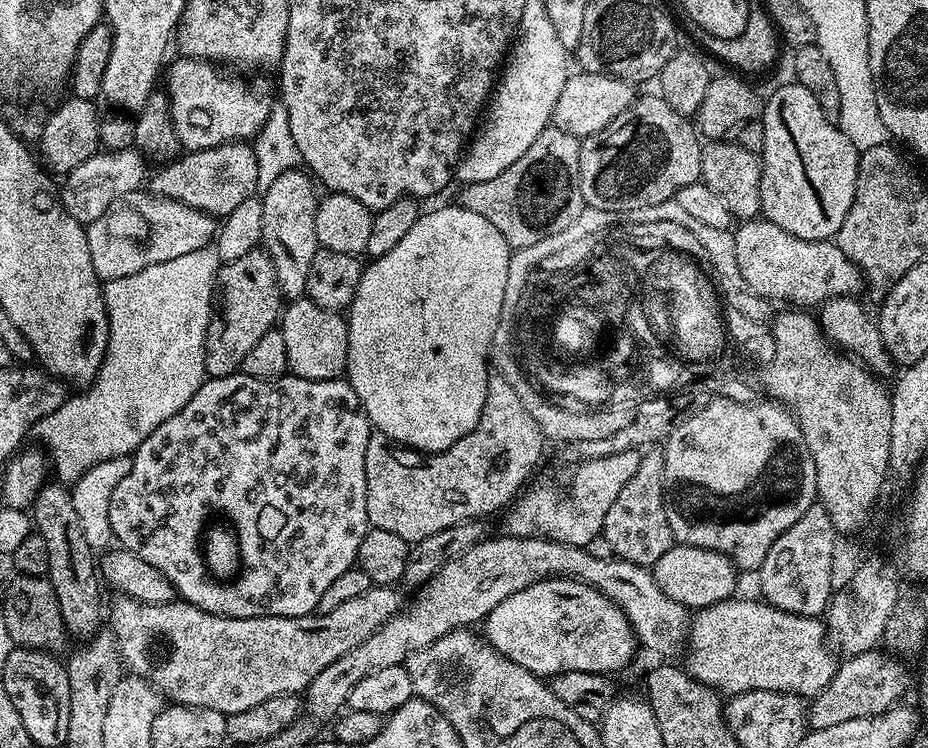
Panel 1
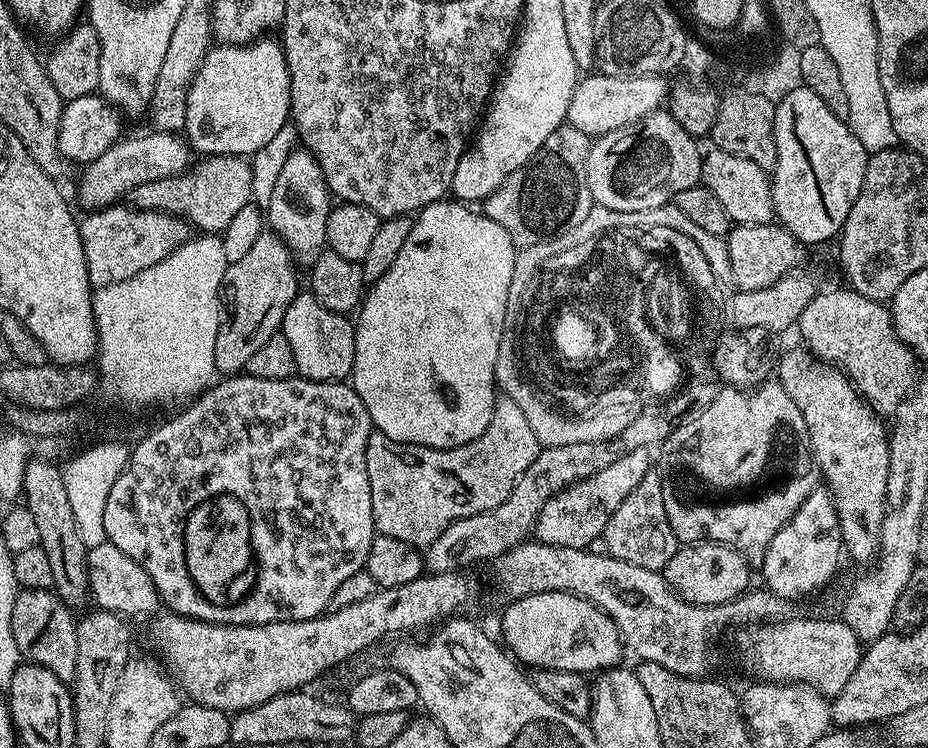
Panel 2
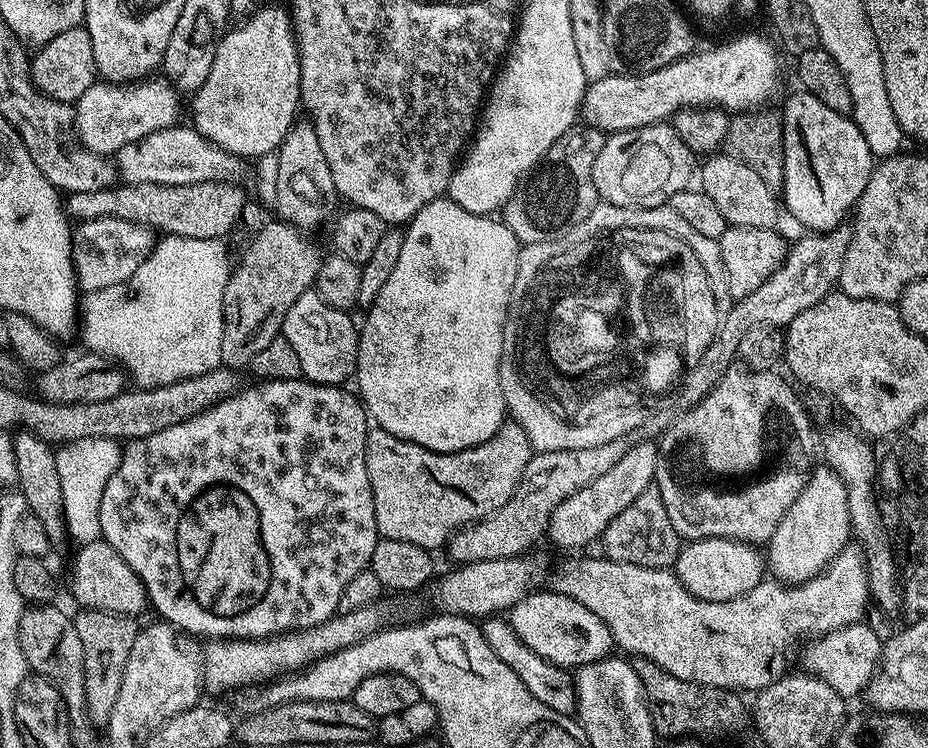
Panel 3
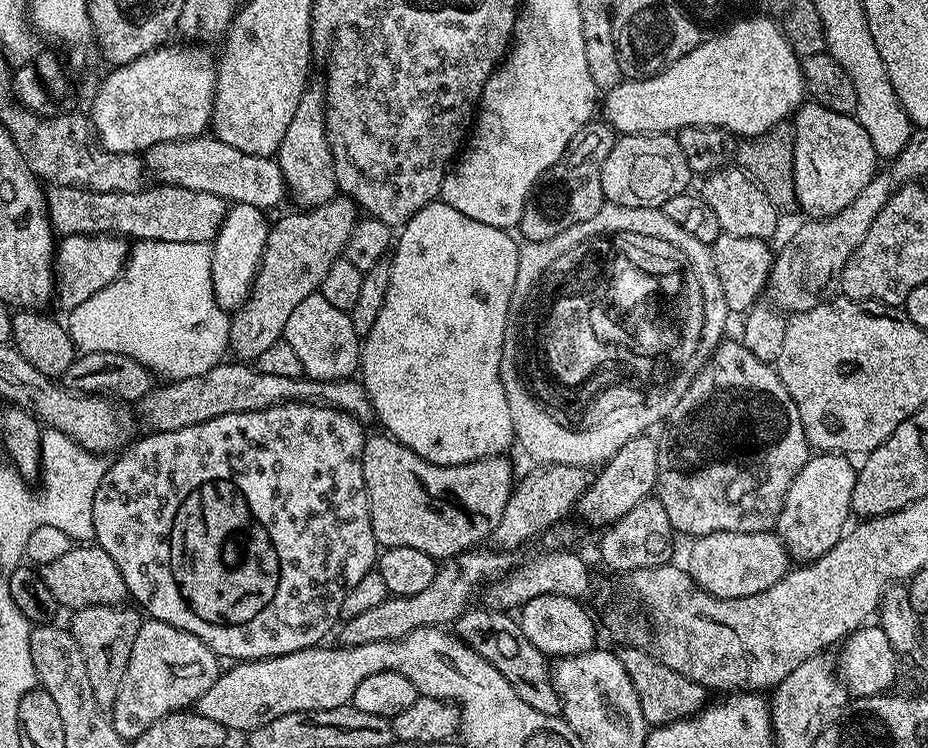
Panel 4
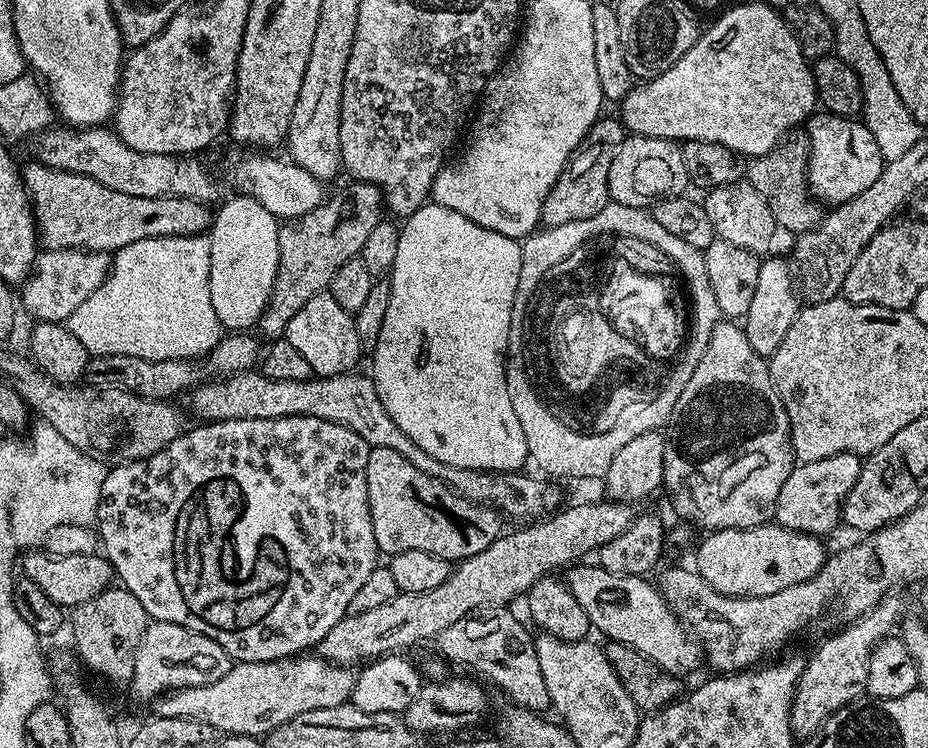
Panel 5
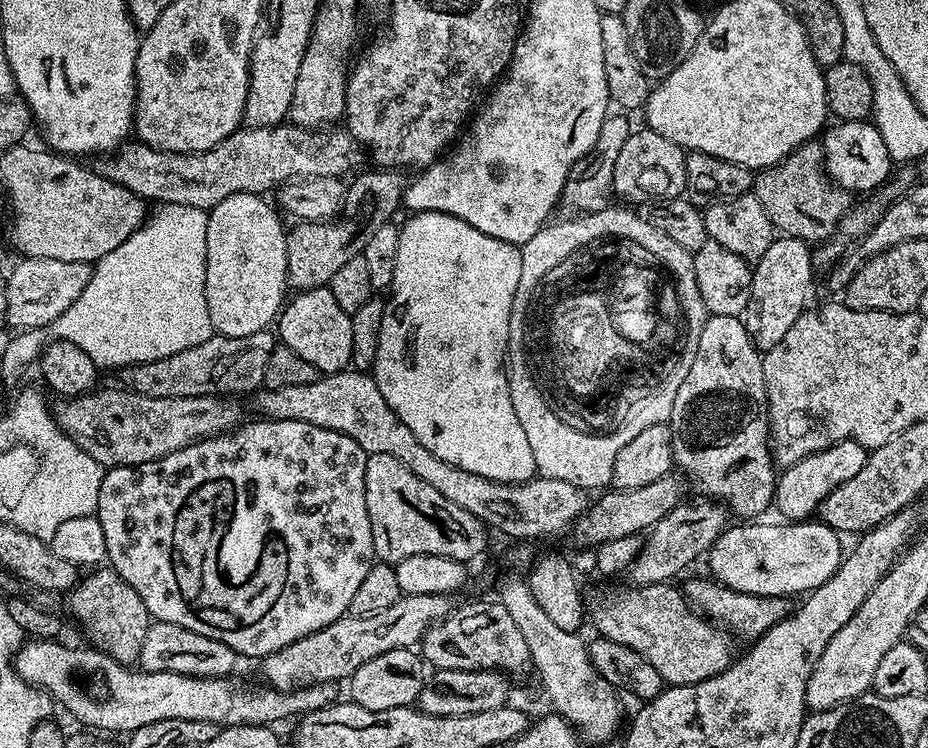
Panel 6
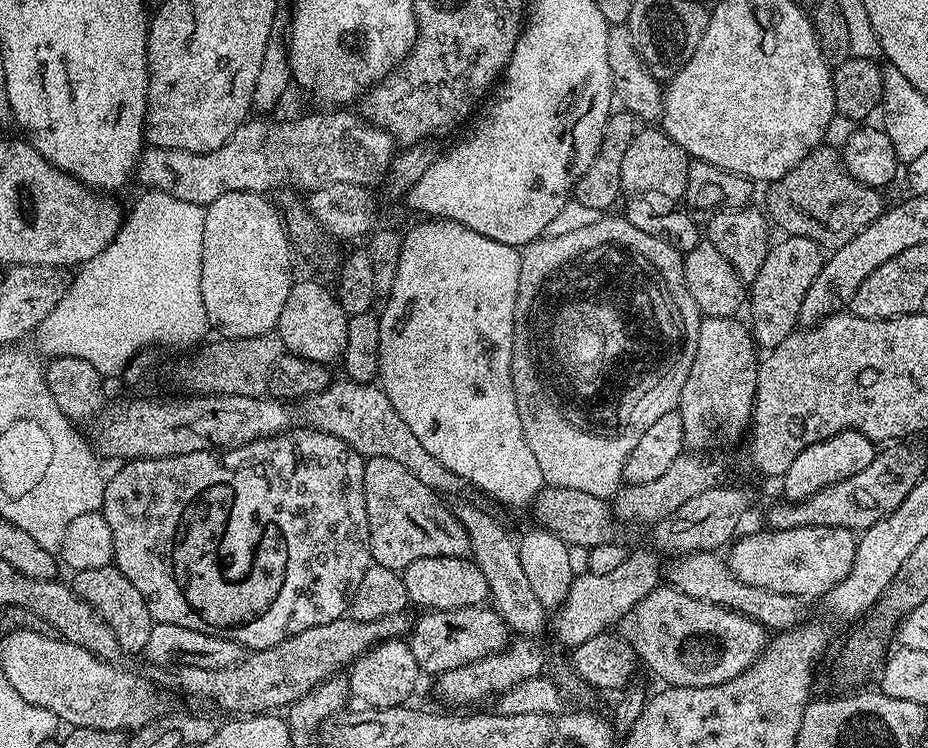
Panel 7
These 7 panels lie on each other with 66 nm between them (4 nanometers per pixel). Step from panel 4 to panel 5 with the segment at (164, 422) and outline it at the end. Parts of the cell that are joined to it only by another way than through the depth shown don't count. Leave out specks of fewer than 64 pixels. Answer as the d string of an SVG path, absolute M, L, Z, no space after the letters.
M260 370L235 372L233 376L212 378L205 383L196 385L187 393L186 401L188 400L189 410L197 416L195 419L200 422L309 416L310 418L322 418L335 424L341 424L354 430L354 434L358 434L358 438L367 442L369 449L394 450L398 454L402 454L402 458L406 458L411 464L418 466L418 470L422 470L424 474L430 474L434 478L438 478L447 488L453 488L462 498L475 504L484 504L487 508L495 508L501 517L508 519L509 516L512 520L520 520L516 522L535 522L545 514L551 514L561 507L560 488L556 485L559 483L553 482L551 479L535 480L532 476L520 476L524 474L519 471L479 472L473 468L450 466L446 462L438 462L438 458L434 458L430 454L426 454L426 450L414 446L414 442L410 442L410 438L406 438L406 434L402 434L402 430L398 430L398 422L394 422L394 418L390 418L390 414L386 414L386 406L382 406L382 402L378 398L371 375L359 376L358 373L359 371L353 370L337 376L322 376L310 380L275 380L274 378L266 378L263 371Z

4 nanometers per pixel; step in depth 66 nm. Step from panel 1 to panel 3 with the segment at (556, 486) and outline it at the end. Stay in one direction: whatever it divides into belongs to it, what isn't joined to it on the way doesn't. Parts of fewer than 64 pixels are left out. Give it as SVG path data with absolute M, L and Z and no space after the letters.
M648 440L641 444L640 441L633 443L624 457L609 472L602 474L602 478L578 490L578 494L566 498L566 502L558 506L558 510L554 510L548 523L547 539L552 539L560 548L576 550L582 550L586 542L601 539L606 526L610 526L610 522L614 522L614 518L618 518L618 514L622 514L622 510L626 510L626 506L630 506L630 502L634 502L634 498L638 498L642 490L653 487L659 457L660 449L653 441L652 444Z

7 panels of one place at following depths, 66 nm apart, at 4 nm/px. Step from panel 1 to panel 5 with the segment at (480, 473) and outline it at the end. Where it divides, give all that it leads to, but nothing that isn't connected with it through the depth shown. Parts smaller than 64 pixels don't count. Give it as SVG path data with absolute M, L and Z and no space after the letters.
M394 450L369 451L366 486L376 547L389 557L402 550L426 550L426 554L438 554L438 558L459 562L486 550L490 542L502 535L502 517L495 508L462 498L453 488L424 474Z

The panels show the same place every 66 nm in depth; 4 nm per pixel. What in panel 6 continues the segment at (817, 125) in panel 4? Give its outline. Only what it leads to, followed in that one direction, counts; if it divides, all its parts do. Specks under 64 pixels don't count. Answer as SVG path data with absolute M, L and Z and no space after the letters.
M845 120L833 125L822 136L825 173L835 184L840 184L853 194L875 193L872 191L894 171L886 142L882 142L882 134L878 134L876 125L868 120Z

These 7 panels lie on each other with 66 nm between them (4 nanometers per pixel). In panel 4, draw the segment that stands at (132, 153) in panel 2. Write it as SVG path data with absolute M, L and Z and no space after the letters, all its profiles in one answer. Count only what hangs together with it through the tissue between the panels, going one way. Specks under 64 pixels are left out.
M211 134L195 136L189 140L171 140L158 142L158 146L149 148L146 153L146 168L149 173L156 172L159 181L165 184L179 184L182 188L202 190L206 194L218 194L233 205L250 203L263 210L276 208L286 197L284 175L279 163L271 156L255 156L242 150L234 150L234 146L226 146L226 142L216 139Z

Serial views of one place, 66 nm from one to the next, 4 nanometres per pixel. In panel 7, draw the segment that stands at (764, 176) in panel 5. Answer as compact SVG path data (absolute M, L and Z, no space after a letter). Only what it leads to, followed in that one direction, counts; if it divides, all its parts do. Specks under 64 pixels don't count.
M825 142L815 148L798 166L794 166L782 178L767 185L763 207L773 225L781 228L781 233L789 236L810 238L824 250L835 250L846 246L874 218L884 212L886 201L875 188L858 182L848 173L839 151L836 152Z

